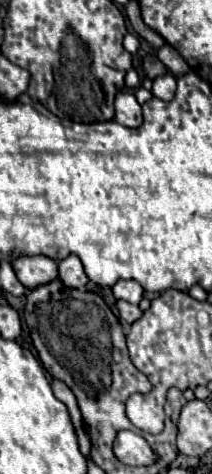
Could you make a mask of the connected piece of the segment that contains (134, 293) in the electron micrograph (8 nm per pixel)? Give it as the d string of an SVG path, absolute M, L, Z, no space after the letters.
M121 279L113 287L113 295L115 295L115 299L125 299L125 301L137 305L141 301L141 297L143 297L143 287L133 279L129 279L129 281Z

